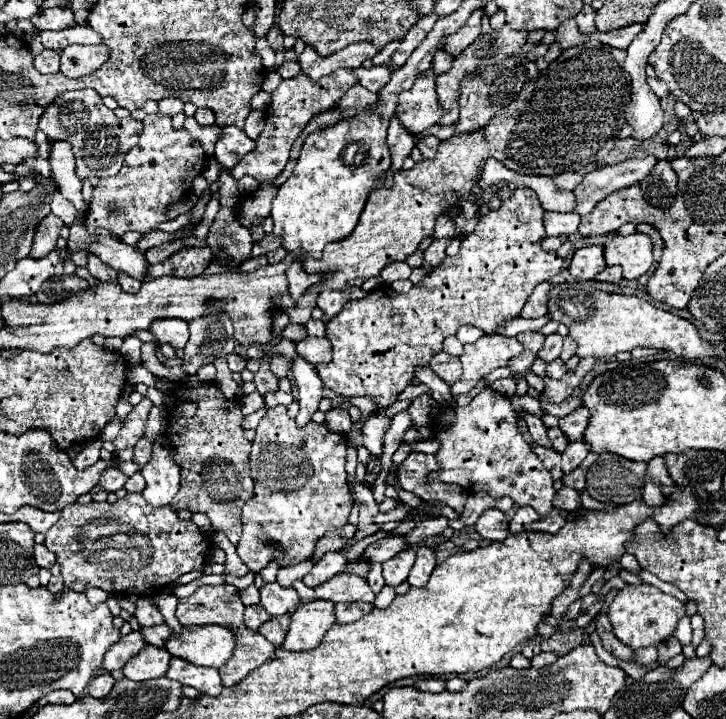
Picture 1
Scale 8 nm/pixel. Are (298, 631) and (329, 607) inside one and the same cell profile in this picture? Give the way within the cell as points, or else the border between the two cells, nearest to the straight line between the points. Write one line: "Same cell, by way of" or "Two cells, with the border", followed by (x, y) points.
Same cell, by way of (298, 624), (322, 616)

